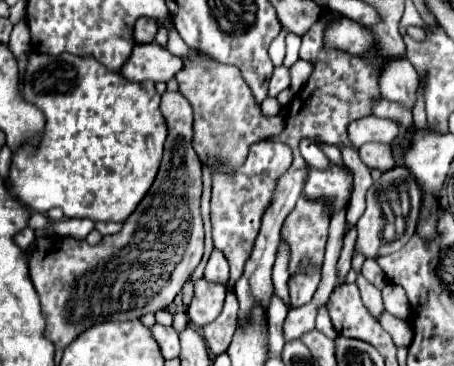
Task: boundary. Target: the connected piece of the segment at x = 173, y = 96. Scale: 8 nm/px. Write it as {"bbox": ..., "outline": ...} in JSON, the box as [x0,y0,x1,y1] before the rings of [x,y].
{"bbox":[26,92,204,350],"outline":[[[164,92],[160,112],[168,124],[164,158],[158,176],[122,230],[104,236],[96,246],[66,236],[34,238],[26,250],[30,280],[40,296],[46,338],[64,350],[84,330],[102,322],[134,320],[174,302],[186,278],[204,254],[200,216],[202,174],[192,148],[192,108],[180,92]]]}

